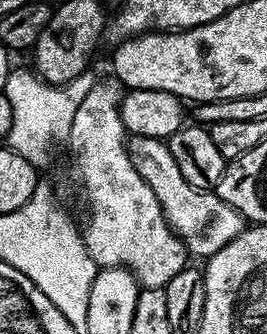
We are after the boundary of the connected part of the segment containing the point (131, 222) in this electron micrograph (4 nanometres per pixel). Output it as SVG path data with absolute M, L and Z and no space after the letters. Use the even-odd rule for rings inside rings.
M97 80L92 94L86 96L74 115L74 122L70 125L70 132L66 139L66 146L72 149L72 162L76 165L76 178L84 189L84 198L88 201L88 223L82 226L84 248L96 261L97 267L123 266L136 277L137 283L144 288L163 288L178 272L186 269L190 255L184 249L184 241L172 231L168 221L164 219L162 204L150 189L150 184L134 172L134 164L128 155L126 145L126 131L123 126L114 124L114 102L106 95L100 94L104 90L104 82Z

